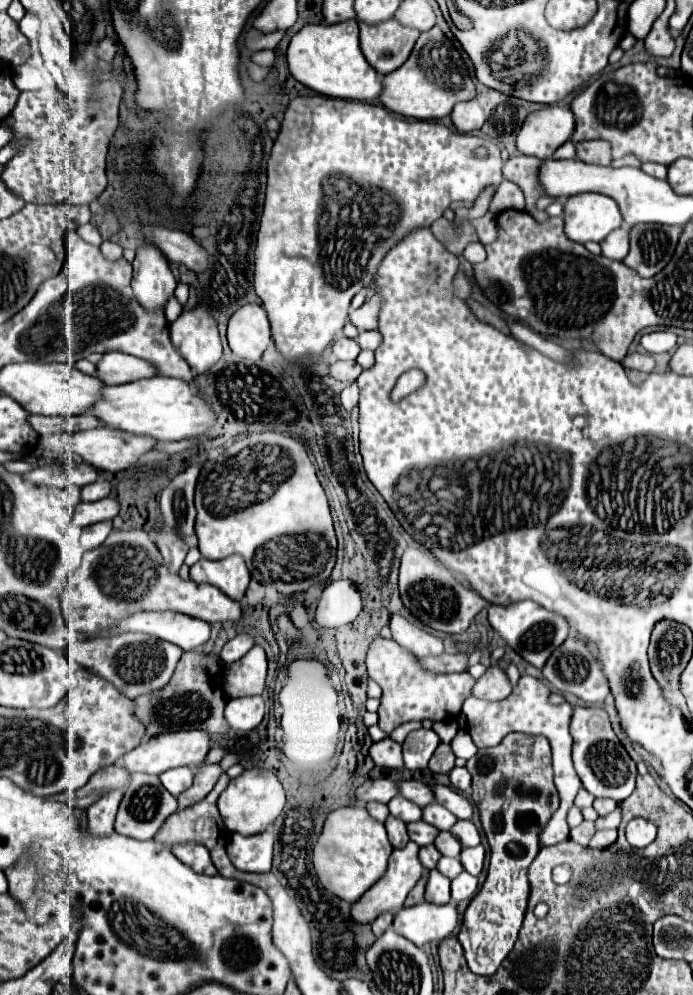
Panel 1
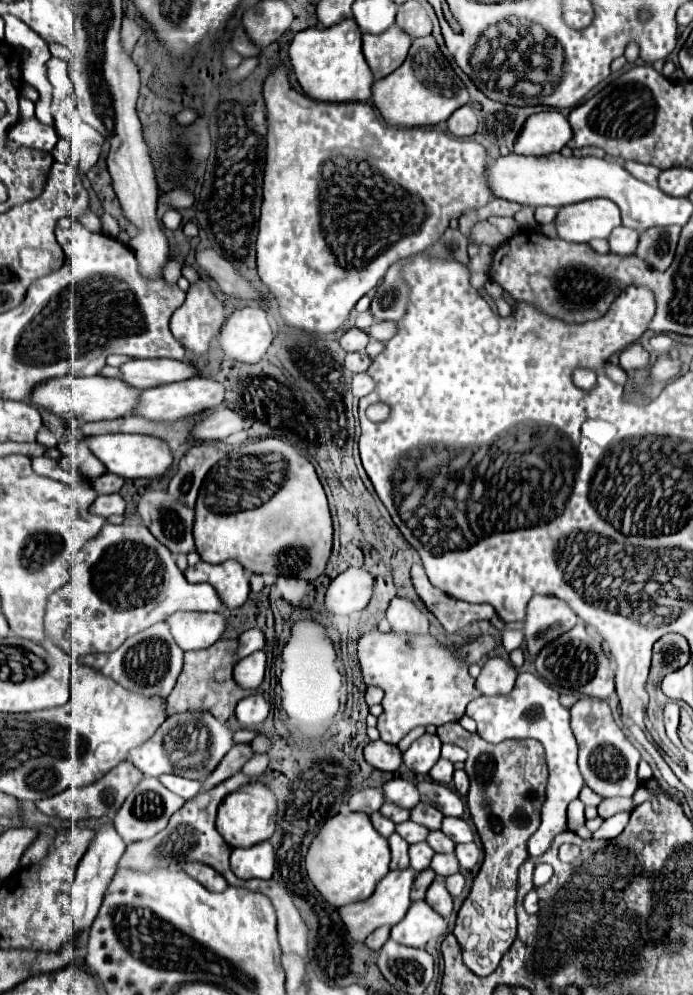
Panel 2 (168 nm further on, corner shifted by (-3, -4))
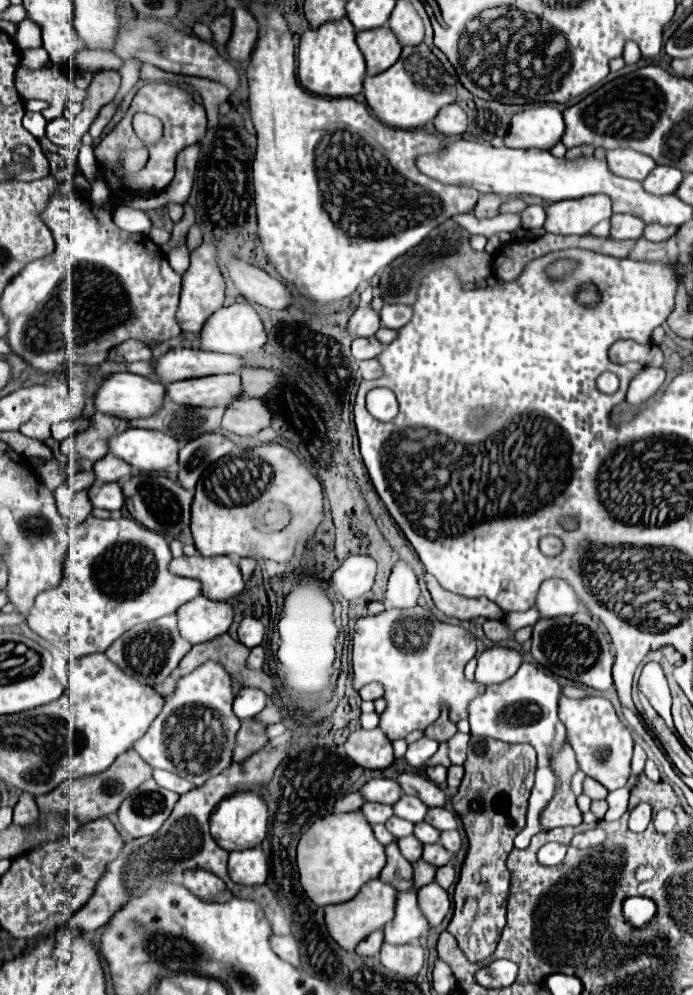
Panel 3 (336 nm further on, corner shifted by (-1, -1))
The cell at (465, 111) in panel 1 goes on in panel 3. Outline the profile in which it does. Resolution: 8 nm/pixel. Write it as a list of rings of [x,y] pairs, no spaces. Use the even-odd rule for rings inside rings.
[[[457,104],[445,106],[433,120],[435,128],[445,136],[461,136],[467,130],[467,114]]]

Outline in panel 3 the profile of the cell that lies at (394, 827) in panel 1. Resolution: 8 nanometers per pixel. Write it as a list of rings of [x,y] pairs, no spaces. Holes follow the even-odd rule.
[[[397,842],[387,844],[385,852],[387,852],[387,864],[381,870],[379,878],[383,882],[395,886],[401,892],[403,890],[411,890],[411,886],[413,886],[413,868],[411,868],[411,862],[407,862],[403,858],[403,854],[399,852]]]

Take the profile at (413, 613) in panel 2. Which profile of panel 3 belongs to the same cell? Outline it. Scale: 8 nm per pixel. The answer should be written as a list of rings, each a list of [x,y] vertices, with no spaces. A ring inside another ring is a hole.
[[[397,562],[389,576],[385,604],[389,608],[405,610],[417,606],[417,600],[419,600],[419,582],[415,572],[405,562]]]

